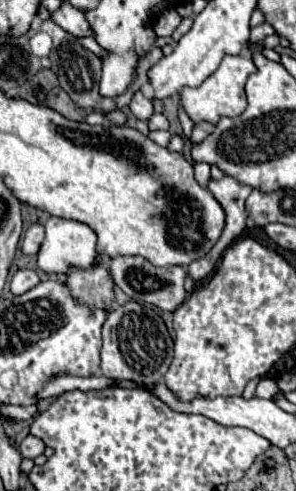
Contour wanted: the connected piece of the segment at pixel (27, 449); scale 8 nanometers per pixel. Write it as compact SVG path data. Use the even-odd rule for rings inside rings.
M26 436L24 440L22 440L22 444L20 444L20 452L22 452L22 456L24 458L36 458L36 456L40 456L42 452L44 452L44 442L40 440L40 438L36 438L36 436Z

